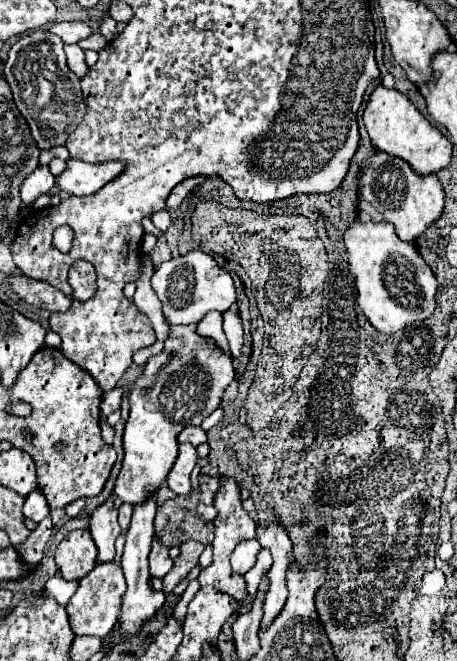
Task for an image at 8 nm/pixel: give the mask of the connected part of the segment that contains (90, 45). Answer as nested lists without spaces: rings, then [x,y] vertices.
[[[92,33],[90,37],[86,37],[86,39],[82,39],[82,43],[78,43],[82,49],[94,49],[94,51],[100,51],[104,45],[106,45],[108,41],[102,37],[102,35],[98,35],[98,33]]]

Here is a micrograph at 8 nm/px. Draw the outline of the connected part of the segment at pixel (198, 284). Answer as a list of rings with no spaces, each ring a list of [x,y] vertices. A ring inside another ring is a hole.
[[[200,249],[188,251],[176,259],[164,261],[152,275],[152,289],[162,301],[162,311],[168,323],[172,325],[190,325],[198,323],[208,311],[216,309],[220,313],[228,311],[236,301],[234,283],[226,269],[222,269],[216,259]]]

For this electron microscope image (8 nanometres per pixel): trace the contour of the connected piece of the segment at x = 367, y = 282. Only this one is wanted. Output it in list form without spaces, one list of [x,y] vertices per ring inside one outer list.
[[[356,219],[344,233],[344,243],[346,243],[346,251],[348,251],[348,265],[356,277],[356,289],[358,289],[358,303],[364,311],[364,315],[368,317],[368,321],[382,333],[396,333],[398,329],[416,323],[416,321],[424,321],[426,317],[430,317],[434,313],[436,301],[436,277],[432,273],[432,269],[428,267],[428,263],[420,257],[420,253],[414,249],[414,245],[404,243],[398,239],[394,225],[380,221],[360,221]]]

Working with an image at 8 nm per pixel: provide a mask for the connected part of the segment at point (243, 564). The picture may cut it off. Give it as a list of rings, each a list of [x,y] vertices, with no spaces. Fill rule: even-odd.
[[[246,539],[246,541],[238,543],[238,547],[230,555],[232,570],[240,575],[246,575],[254,567],[260,549],[262,547],[260,547],[258,539]]]

